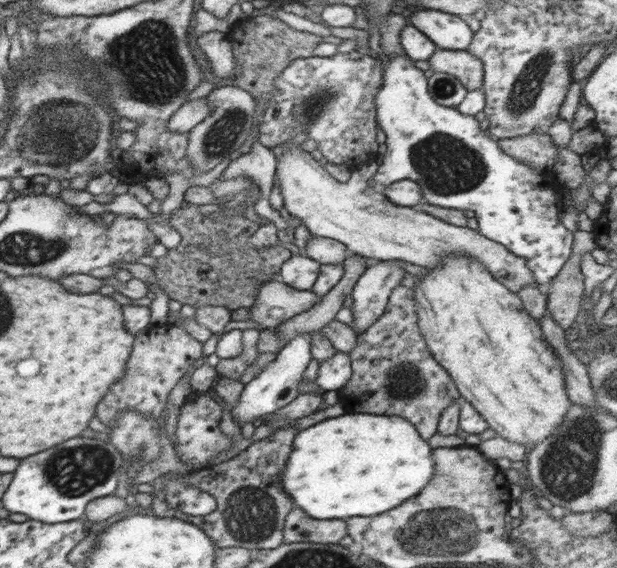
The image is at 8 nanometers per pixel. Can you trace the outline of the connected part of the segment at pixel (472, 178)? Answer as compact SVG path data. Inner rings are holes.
M408 55L390 57L390 59L385 57L385 60L382 61L383 84L380 88L380 91L378 91L375 95L375 120L378 120L377 125L380 126L380 128L384 131L384 134L386 134L385 143L387 146L387 152L381 158L382 165L378 166L376 174L370 178L370 180L373 181L372 188L374 188L374 190L378 190L378 192L383 192L383 190L386 189L388 185L402 179L408 179L416 182L418 186L421 186L421 200L426 202L426 204L440 206L440 208L458 209L461 211L472 210L472 212L475 212L475 217L478 221L479 233L483 234L486 238L489 238L494 242L498 242L498 244L504 245L511 253L514 253L516 256L525 258L527 260L528 268L530 268L534 274L534 281L539 286L546 288L555 277L558 277L560 270L562 270L562 266L566 264L566 260L568 260L572 252L574 240L574 233L566 229L566 227L560 223L560 217L563 209L560 205L560 198L557 196L556 190L554 190L550 184L546 183L546 176L544 176L544 173L536 172L532 166L528 166L528 164L522 164L522 162L518 162L516 158L512 158L512 156L504 154L504 152L500 150L500 146L498 146L498 139L490 138L490 136L488 136L488 132L480 128L480 124L478 120L474 118L474 116L464 114L457 108L442 106L441 104L438 104L436 101L434 101L434 99L430 97L427 88L428 78L424 75L424 71L414 66L413 61L414 60L412 60Z

